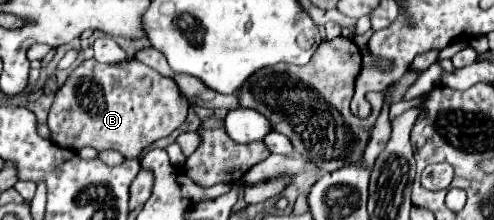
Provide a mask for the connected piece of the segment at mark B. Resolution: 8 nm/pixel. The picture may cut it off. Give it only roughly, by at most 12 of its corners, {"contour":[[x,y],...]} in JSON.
{"contour":[[96,59],[58,89],[60,147],[140,157],[188,103],[150,67]]}

